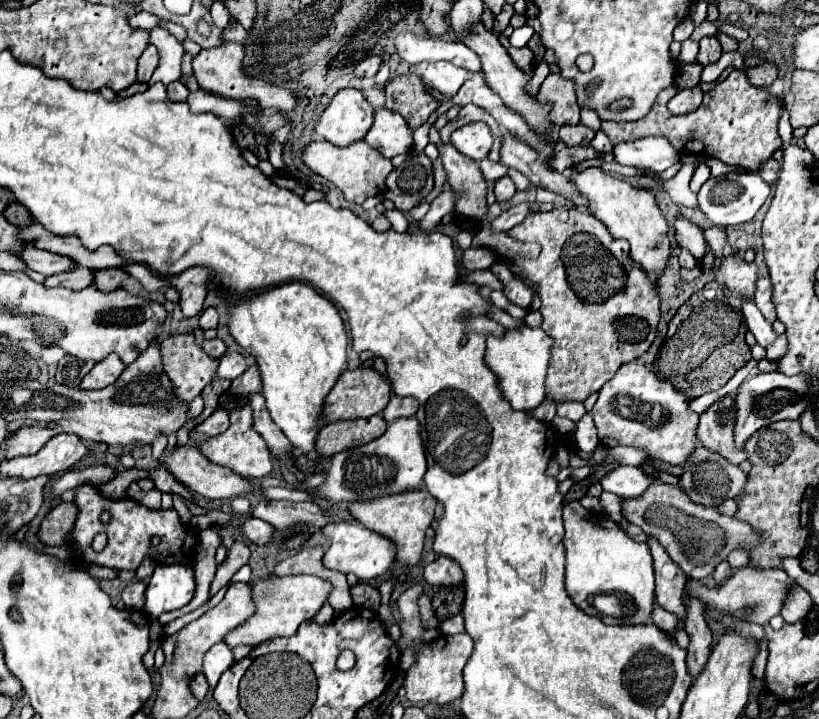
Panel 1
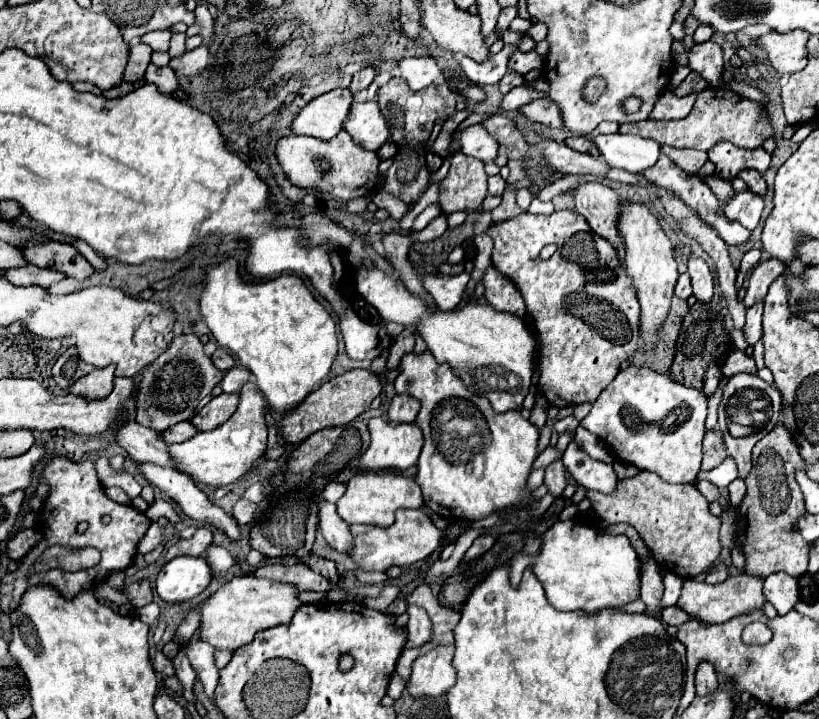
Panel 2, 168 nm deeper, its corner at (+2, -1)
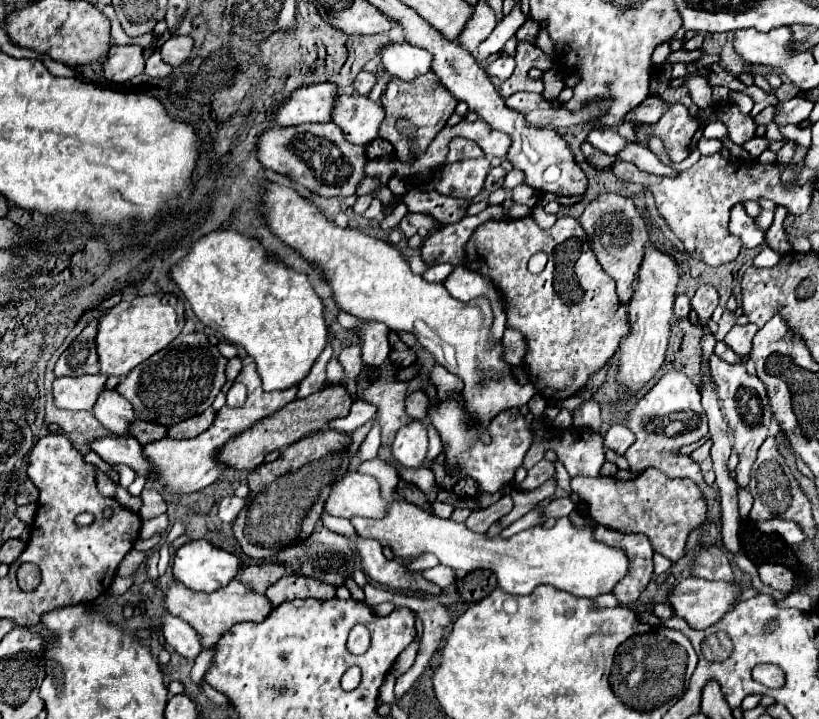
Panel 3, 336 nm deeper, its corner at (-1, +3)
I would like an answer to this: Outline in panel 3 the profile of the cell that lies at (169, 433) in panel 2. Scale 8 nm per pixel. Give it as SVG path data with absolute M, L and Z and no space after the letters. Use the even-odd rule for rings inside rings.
M136 420L136 422L132 424L132 428L130 428L130 434L132 434L140 444L150 444L152 440L162 440L162 438L166 438L166 426Z

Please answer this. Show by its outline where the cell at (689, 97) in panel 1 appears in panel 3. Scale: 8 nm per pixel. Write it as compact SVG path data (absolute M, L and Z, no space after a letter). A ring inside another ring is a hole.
M648 96L638 108L634 108L624 120L626 122L632 122L632 120L640 120L644 124L652 124L652 122L658 122L660 116L666 112L666 108L670 108L672 104L662 100L660 96Z

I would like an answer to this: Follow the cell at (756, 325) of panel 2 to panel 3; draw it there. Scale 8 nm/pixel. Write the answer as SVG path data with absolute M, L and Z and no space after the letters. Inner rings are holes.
M746 324L746 326L740 326L740 328L732 328L724 342L738 354L738 356L746 356L752 348L752 338L754 334L758 332L758 326L756 324Z

